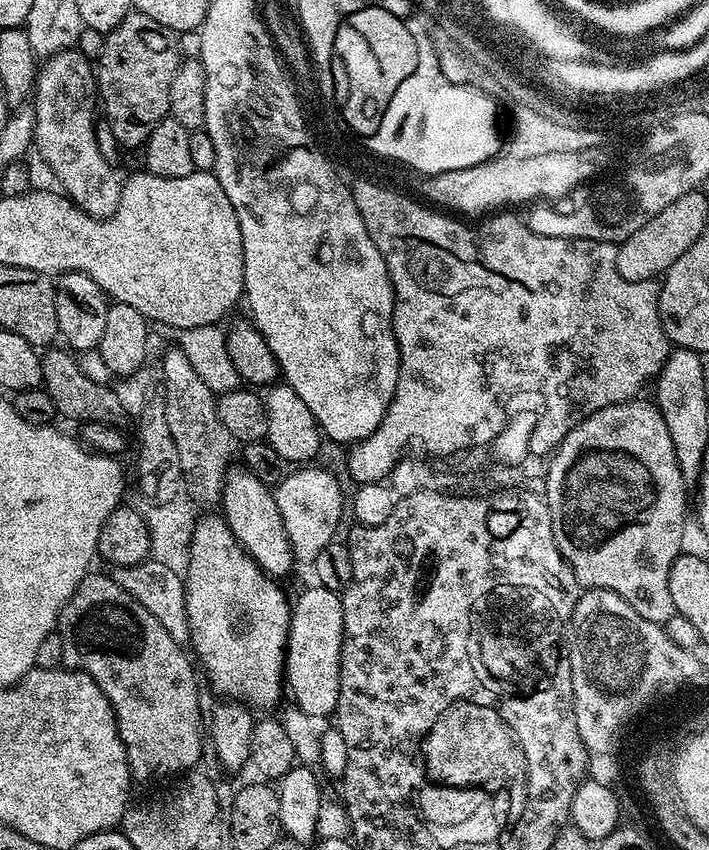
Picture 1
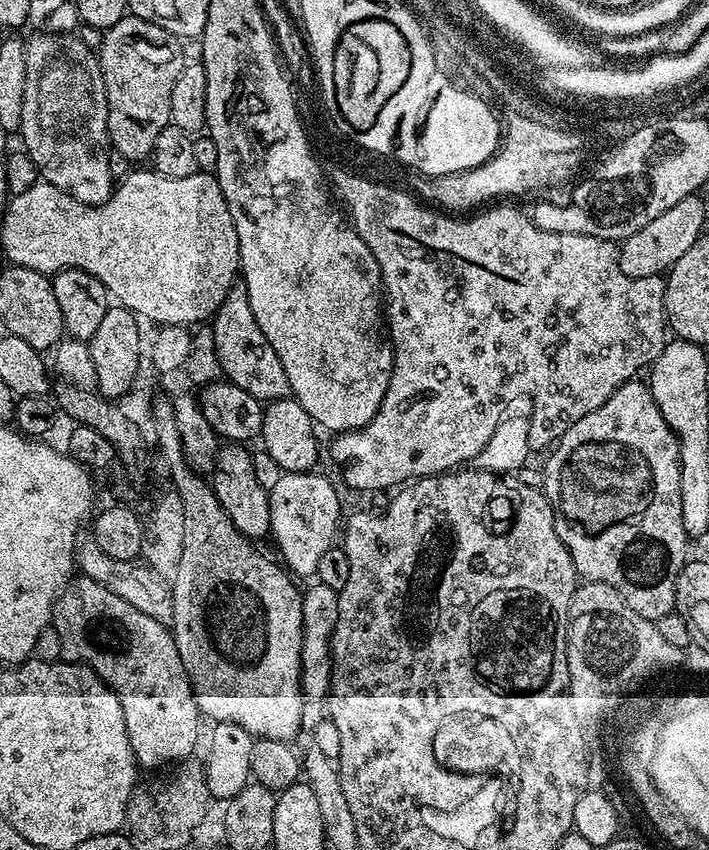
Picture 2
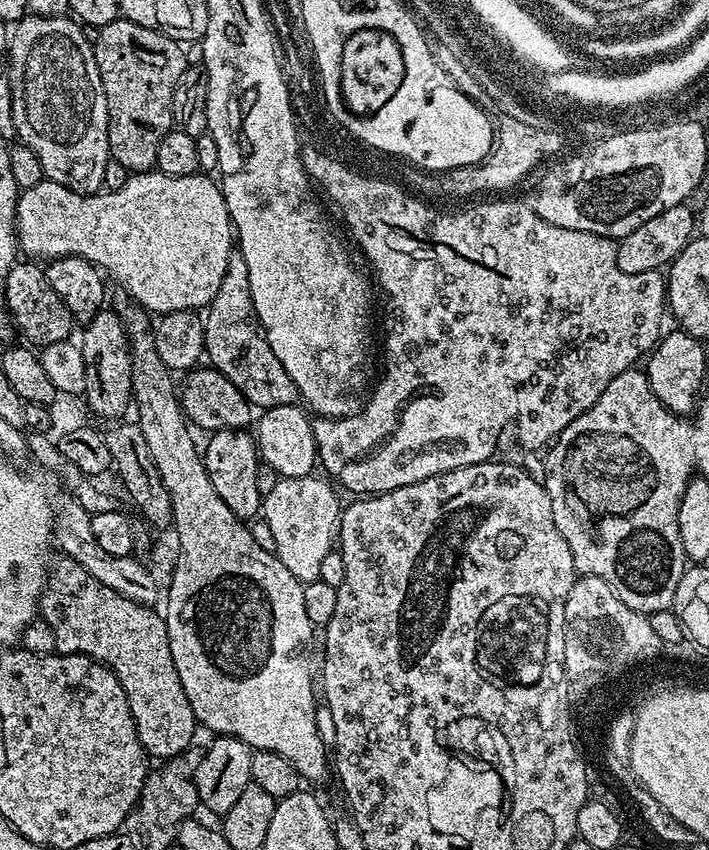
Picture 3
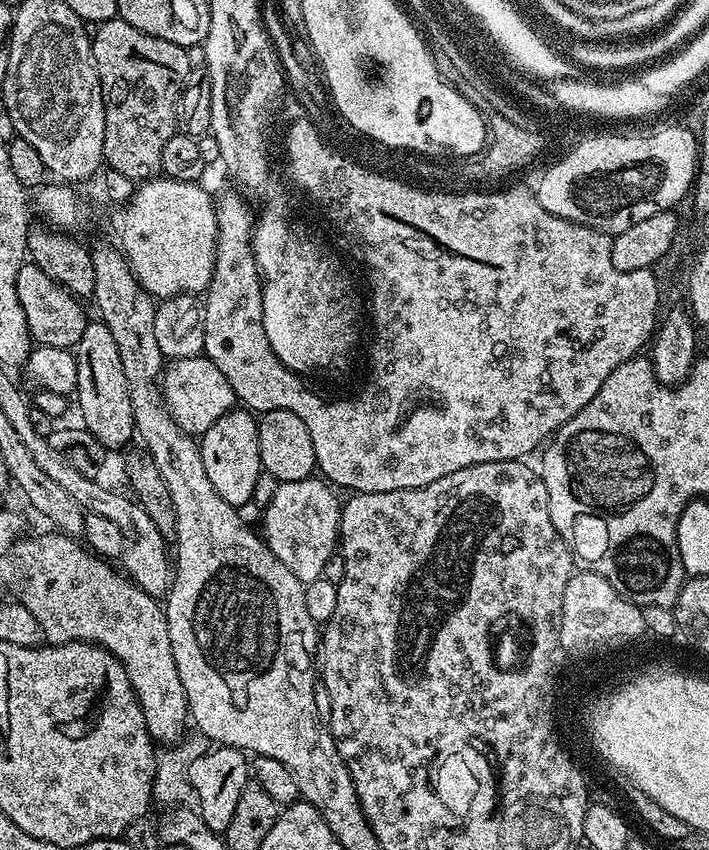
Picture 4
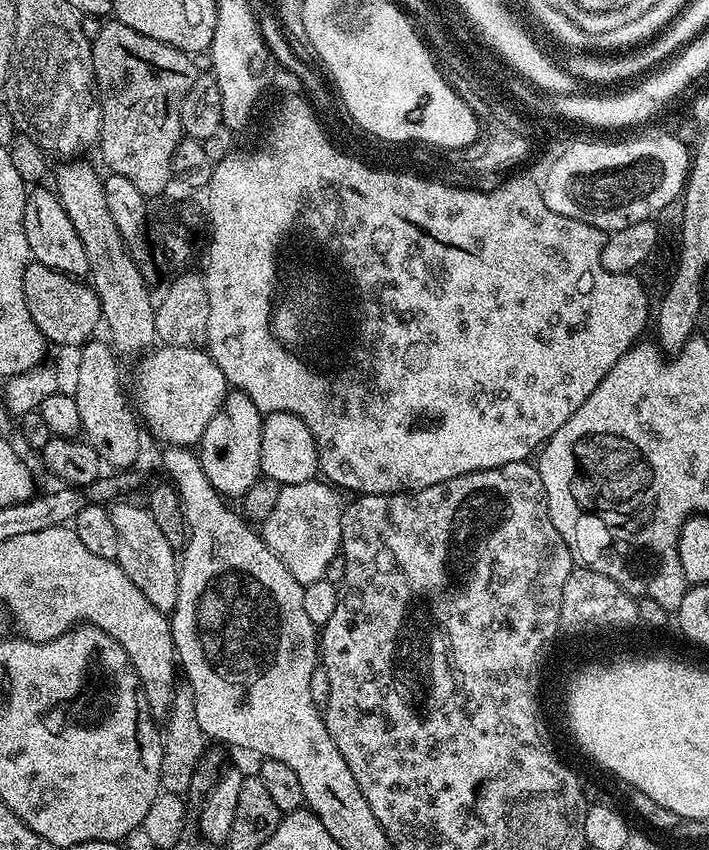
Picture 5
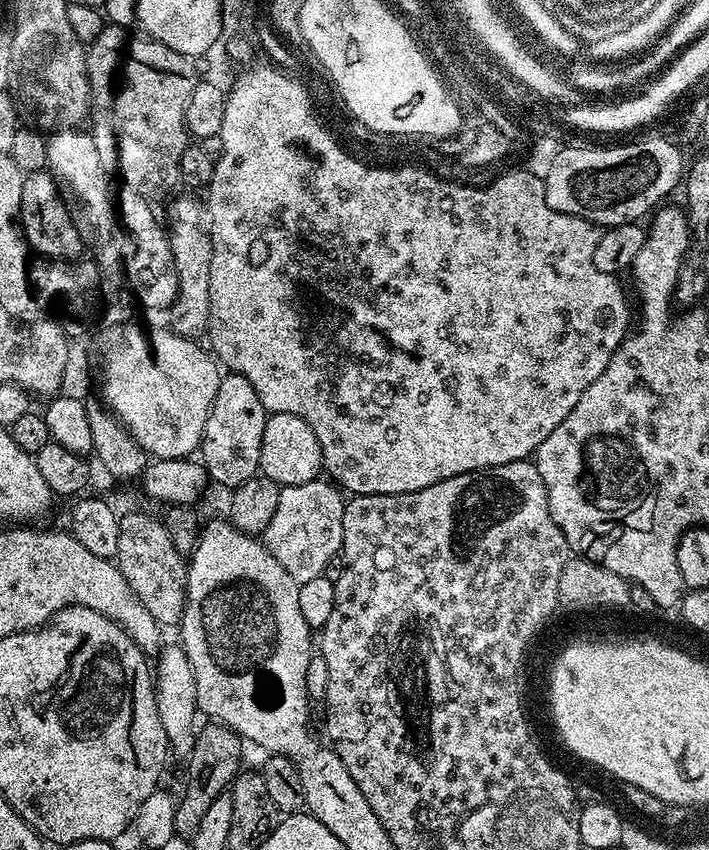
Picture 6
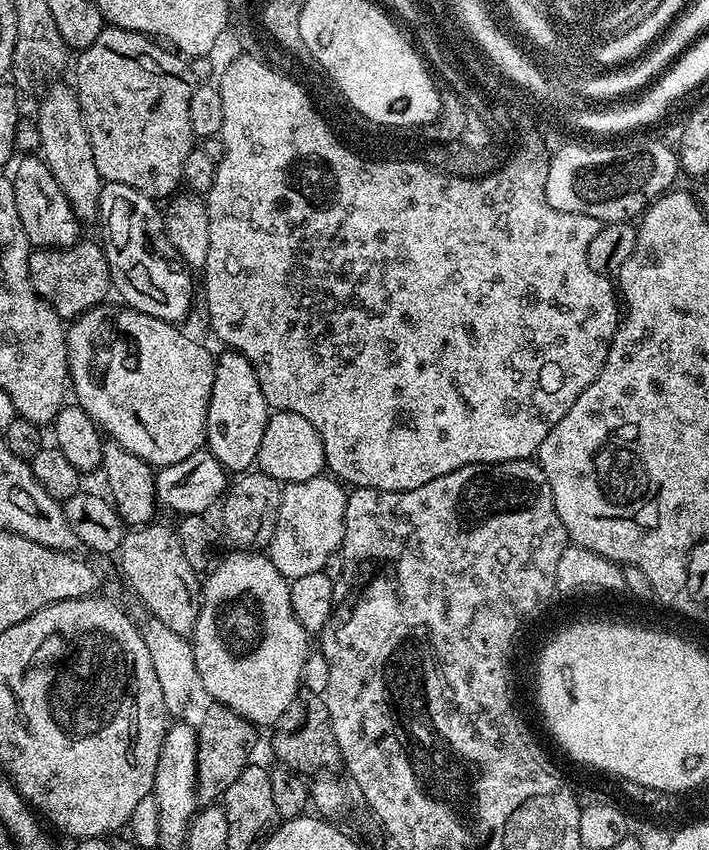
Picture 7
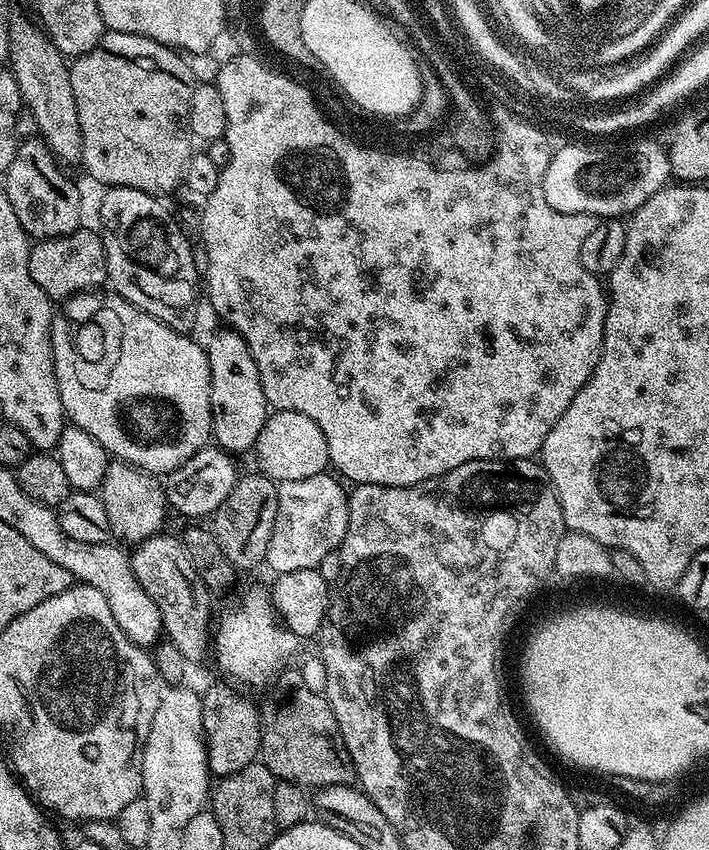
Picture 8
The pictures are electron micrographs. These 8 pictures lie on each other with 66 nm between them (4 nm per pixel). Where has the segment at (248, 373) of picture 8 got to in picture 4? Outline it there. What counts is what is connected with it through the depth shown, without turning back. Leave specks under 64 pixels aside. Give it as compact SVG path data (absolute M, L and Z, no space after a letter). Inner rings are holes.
M237 406L231 412L222 414L210 430L199 437L202 466L206 466L206 478L214 485L214 490L226 498L232 507L240 510L243 504L252 504L254 482L258 482L261 474L260 451L258 450L258 420L251 411Z

